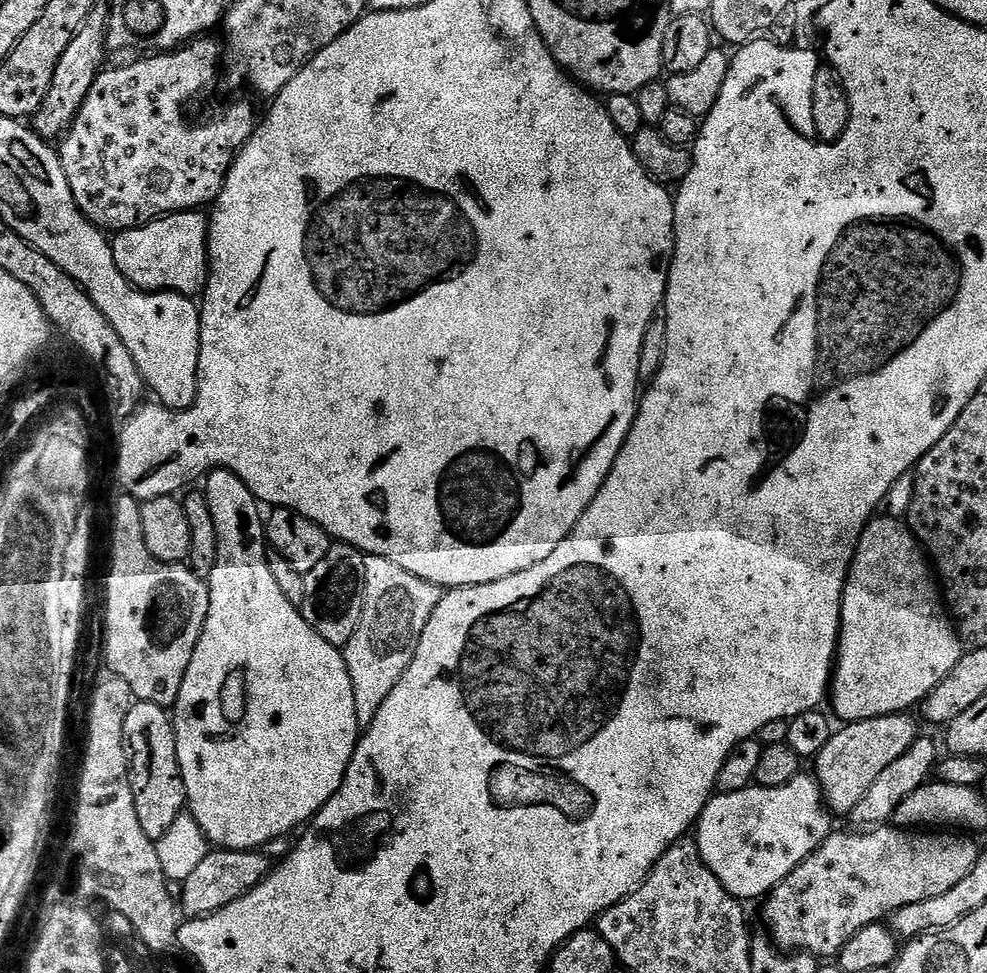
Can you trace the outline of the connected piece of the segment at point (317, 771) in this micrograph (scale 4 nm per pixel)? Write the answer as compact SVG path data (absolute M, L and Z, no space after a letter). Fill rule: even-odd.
M229 468L212 469L207 473L203 484L202 491L208 500L210 515L214 517L214 530L218 530L218 562L214 562L214 570L211 576L207 577L210 614L198 638L194 658L190 658L186 678L182 678L182 690L178 690L178 698L174 705L178 762L188 795L187 811L204 831L209 845L220 850L229 848L251 852L260 850L271 839L295 833L301 826L307 825L313 816L319 814L322 806L330 802L330 798L334 798L338 786L342 786L342 778L346 778L350 758L362 735L362 725L358 722L358 714L354 710L354 686L346 670L343 651L326 642L322 634L318 634L308 625L299 607L292 604L290 598L286 598L286 594L282 594L278 582L274 582L274 574L270 574L267 562L269 549L266 547L266 520L262 512L260 516L262 508L255 494L246 486L246 482L242 482L242 478L234 475Z

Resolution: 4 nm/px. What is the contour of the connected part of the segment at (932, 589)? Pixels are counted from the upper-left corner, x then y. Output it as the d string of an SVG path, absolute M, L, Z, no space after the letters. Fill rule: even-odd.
M880 514L868 521L844 583L840 643L830 685L830 704L832 700L835 719L840 722L853 724L859 720L907 713L915 704L917 707L924 701L940 685L942 678L951 674L966 651L942 599L929 557L907 523L900 521L899 524L896 520L899 519Z

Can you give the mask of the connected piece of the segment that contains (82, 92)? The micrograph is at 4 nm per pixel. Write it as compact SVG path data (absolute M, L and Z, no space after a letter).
M96 3L94 10L90 10L90 14L86 14L86 22L82 22L82 26L78 26L78 34L74 34L74 38L70 38L70 46L66 46L62 58L58 58L58 66L54 70L48 93L35 116L30 120L36 135L43 136L49 142L63 137L64 133L68 131L70 125L76 120L76 114L86 98L90 86L102 71L102 65L105 63L103 60L104 52L106 53L109 11L107 3Z

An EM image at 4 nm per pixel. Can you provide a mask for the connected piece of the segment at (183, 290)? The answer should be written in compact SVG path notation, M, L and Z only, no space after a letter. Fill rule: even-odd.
M200 210L172 212L169 216L143 224L141 228L119 233L111 241L114 262L128 283L142 292L180 292L184 296L195 297L203 293L204 285L208 282L208 221L209 217Z

